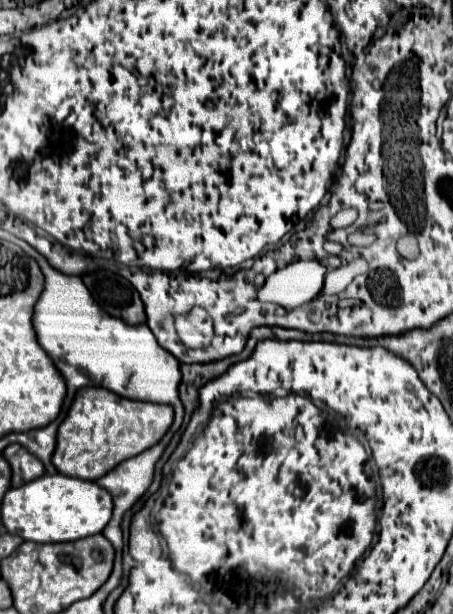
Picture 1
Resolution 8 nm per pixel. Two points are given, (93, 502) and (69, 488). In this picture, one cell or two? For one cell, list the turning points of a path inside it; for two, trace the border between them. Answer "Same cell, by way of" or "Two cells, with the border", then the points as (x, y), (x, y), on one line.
Same cell, by way of (78, 491)

